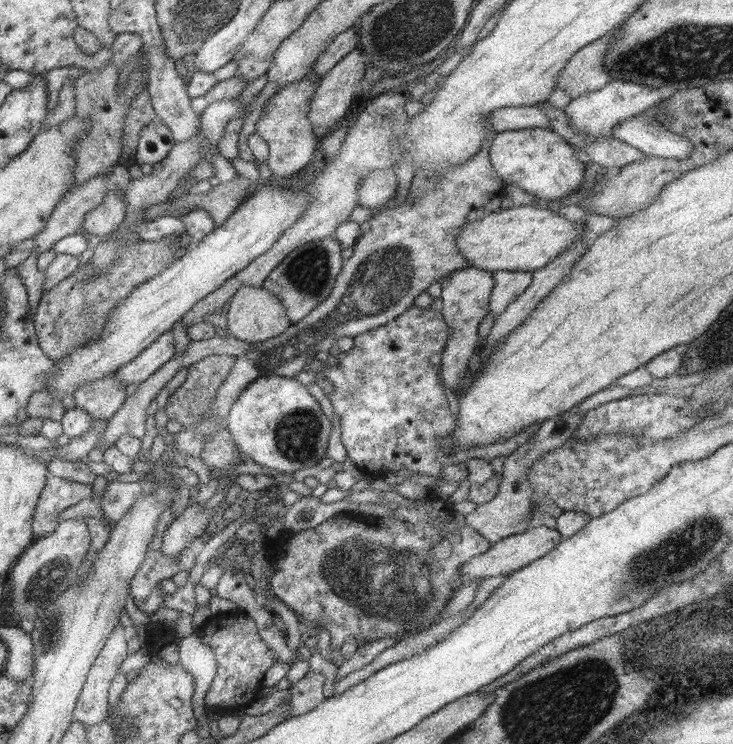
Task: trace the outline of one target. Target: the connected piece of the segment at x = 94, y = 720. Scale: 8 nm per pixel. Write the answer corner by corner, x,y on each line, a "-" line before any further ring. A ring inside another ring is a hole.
117,623
117,626
113,627
113,631
107,635
103,648
97,653
97,657
93,659
93,663
91,663
87,675
85,675
85,682
79,692
79,697
72,713
72,719
83,723
85,728
104,722
111,715
109,702
107,702
107,692
113,676
118,673
121,662
127,656
123,627
121,623

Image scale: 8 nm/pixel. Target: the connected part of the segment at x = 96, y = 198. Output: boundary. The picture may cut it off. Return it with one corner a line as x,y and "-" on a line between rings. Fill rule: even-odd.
116,163
111,166
111,170
109,170
107,174
95,176
95,178
91,178
91,180
87,180
87,182
79,184
79,186
75,186
75,188
71,188
71,190
65,192
63,197
59,199
56,208
53,208
50,213
49,219
47,220
45,227
43,227
43,231
34,237
35,248
32,249
32,252
35,252
38,257
41,253
47,252
52,248
53,244
58,242
61,238
78,233
84,214
89,212
89,209
93,209
97,204
101,203
105,191
107,191
107,189
115,189
115,187
124,189
127,186
129,179
127,167

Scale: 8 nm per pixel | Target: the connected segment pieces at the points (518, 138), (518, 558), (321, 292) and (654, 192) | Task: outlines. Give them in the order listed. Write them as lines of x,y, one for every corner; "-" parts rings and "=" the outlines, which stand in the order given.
524,128
521,130
496,132
490,135
488,141
489,160
493,170
505,182
514,183
517,188
532,194
536,198
555,200
567,196
578,190
584,178
585,159
581,158
577,150
557,133
545,128
=
536,521
527,530
499,539
483,554
473,556
465,564
461,564
461,568
459,568
459,581
461,581
461,584
459,586
467,585
473,579
482,579
488,576
497,576
498,574
507,576
518,568
528,565
532,560
541,558
541,556
544,557
545,553
557,546
562,538
563,536
560,532
557,532
555,527
548,528
=
334,238
313,240
286,255
265,278
261,284
262,290
281,300
290,324
299,322
312,308
329,296
344,264
341,252
339,243
=
645,154
641,160
622,166
619,173
609,177
599,191
587,195
584,201
580,201
580,207
587,213
603,215
612,219
629,216
652,204
653,200
657,199
659,191
673,180
673,174
675,174
675,178
679,178
685,173
687,173
685,158
675,160
675,158
661,158

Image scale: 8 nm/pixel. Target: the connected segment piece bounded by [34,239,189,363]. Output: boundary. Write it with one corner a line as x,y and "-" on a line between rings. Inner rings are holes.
166,239
147,242
138,240
118,253
105,276
93,277
88,264
79,266
73,275
67,276
57,287
40,296
34,311
34,331
40,350
56,363
56,360
60,360
71,350
80,348
81,344
98,340
101,329
105,328
109,311
117,307
117,303
125,299
137,284
160,274
169,267
169,263
183,256
186,250
189,250
187,245
175,249
174,243
166,244

